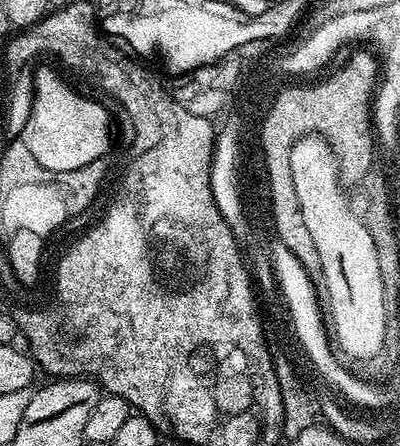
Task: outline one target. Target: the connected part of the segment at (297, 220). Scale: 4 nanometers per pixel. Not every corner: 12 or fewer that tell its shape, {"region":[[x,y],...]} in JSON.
{"region":[[357,49],[312,87],[287,85],[267,119],[272,217],[316,289],[321,257],[291,180],[304,135],[336,136],[364,172],[380,60]]}

